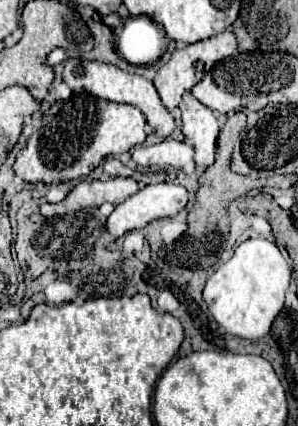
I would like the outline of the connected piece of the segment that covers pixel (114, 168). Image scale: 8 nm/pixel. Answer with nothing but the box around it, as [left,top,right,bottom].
[104,158,140,180]

